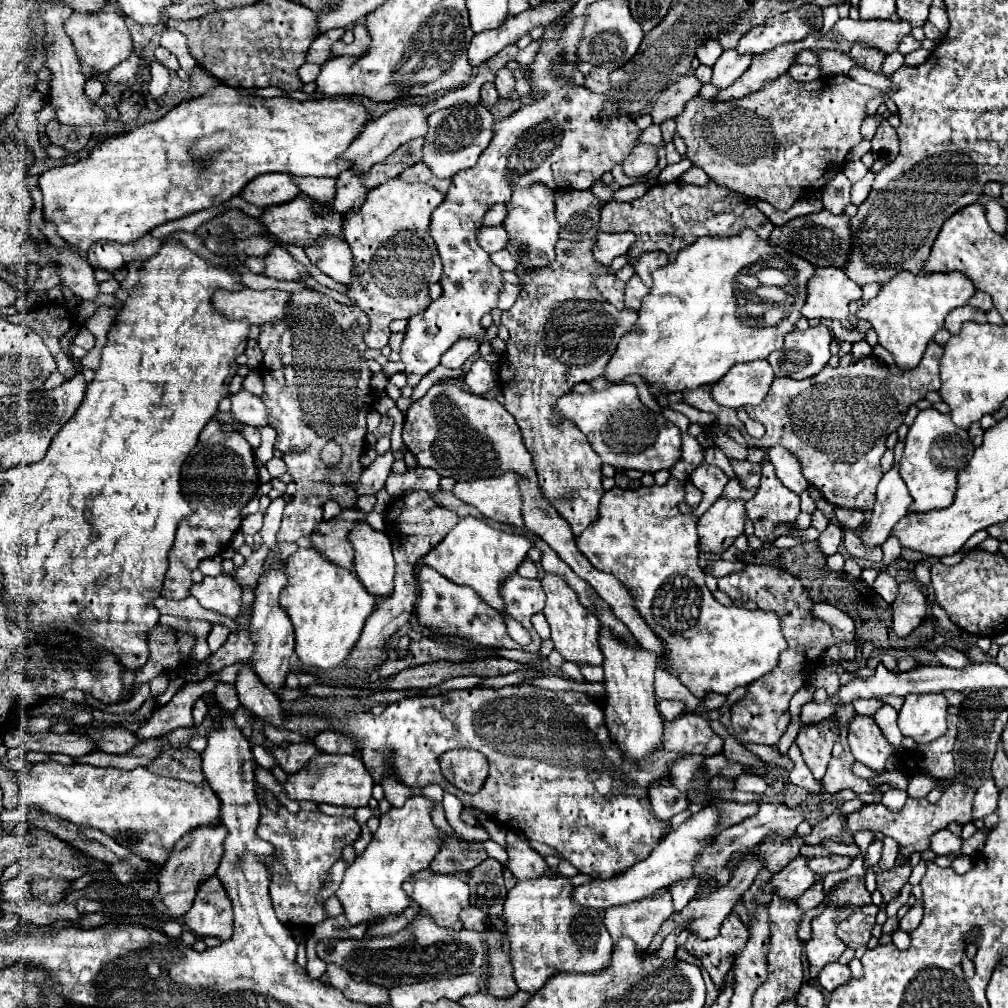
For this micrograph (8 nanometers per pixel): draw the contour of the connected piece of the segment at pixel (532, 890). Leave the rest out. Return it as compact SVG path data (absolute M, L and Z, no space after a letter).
M542 876L520 880L508 890L502 920L510 940L514 980L524 992L536 994L548 978L560 972L596 974L610 964L612 938L596 910L572 904L572 888L564 876Z

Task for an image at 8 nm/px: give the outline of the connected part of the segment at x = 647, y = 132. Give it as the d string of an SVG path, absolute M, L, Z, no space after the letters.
M652 124L650 127L643 130L638 139L638 144L640 143L649 143L656 146L664 145L660 126Z

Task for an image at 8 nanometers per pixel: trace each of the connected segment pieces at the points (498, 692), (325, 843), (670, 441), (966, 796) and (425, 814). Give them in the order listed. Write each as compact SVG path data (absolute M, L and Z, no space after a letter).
M530 684L504 688L476 686L470 690L448 690L438 696L404 698L390 704L380 716L362 712L350 718L348 724L356 744L360 746L364 766L372 774L374 782L378 782L388 770L386 754L388 750L394 750L394 772L406 786L424 788L428 784L438 784L444 790L450 790L450 794L458 796L460 790L442 776L438 756L452 748L472 748L482 752L490 762L492 784L484 784L484 788L474 796L466 794L466 800L460 798L462 804L474 806L506 824L508 828L524 832L528 840L546 842L578 872L602 880L624 872L624 868L630 868L636 864L636 860L644 860L644 856L648 856L668 832L668 822L658 820L652 810L648 788L656 780L670 778L670 768L680 754L714 756L720 754L724 746L724 740L712 732L704 716L686 712L674 720L664 722L662 746L656 750L656 754L632 762L622 752L618 754L618 746L606 728L602 706L596 704L590 696L582 692L552 692Z
M262 806L258 836L270 842L276 848L276 856L288 868L288 876L276 876L270 884L270 898L276 910L276 916L284 924L306 924L314 926L326 920L324 906L316 902L316 894L320 890L320 876L332 868L336 860L340 860L342 848L352 844L360 836L360 826L352 818L326 816L322 812L298 812L290 814L284 806L274 814Z
M618 384L610 386L600 392L588 392L588 394L564 394L552 408L552 412L560 420L572 422L584 436L588 438L590 446L596 450L596 454L602 458L604 464L610 464L614 468L634 468L644 474L654 474L658 470L670 470L680 458L682 458L682 440L680 440L680 430L666 422L662 414L650 412L640 400L638 400L638 390L634 384Z
M952 784L948 790L944 790L944 794L942 794L938 804L930 804L926 798L924 800L908 798L900 812L890 812L882 804L864 804L858 812L846 816L844 830L848 834L856 834L858 830L882 832L884 836L890 836L890 838L894 838L898 842L900 854L904 858L910 858L914 852L924 852L928 848L928 840L932 838L932 834L942 830L942 828L946 828L950 822L958 822L958 824L972 822L970 812L972 812L974 794L976 794L974 788L968 788L964 784Z
M414 796L406 800L402 808L392 808L380 816L380 828L372 834L368 848L356 856L354 864L346 870L344 880L336 890L336 898L340 900L344 916L352 926L362 922L374 924L380 918L398 916L410 906L408 896L404 896L402 882L408 876L426 870L434 854L440 850L438 836L442 836L442 830L432 824L430 810L430 800L424 796Z

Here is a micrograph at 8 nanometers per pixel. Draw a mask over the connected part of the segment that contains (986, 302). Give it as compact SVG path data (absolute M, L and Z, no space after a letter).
M976 292L976 294L968 300L968 304L970 304L970 306L976 306L976 308L980 308L980 310L984 310L984 312L992 310L992 298L990 298L986 292Z

